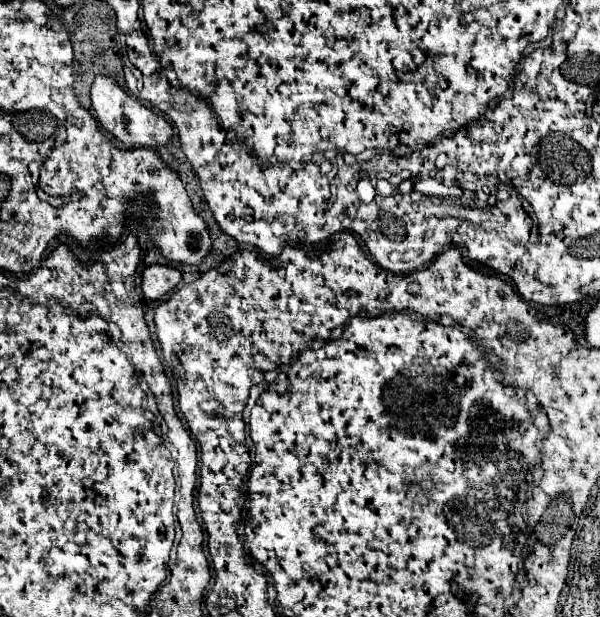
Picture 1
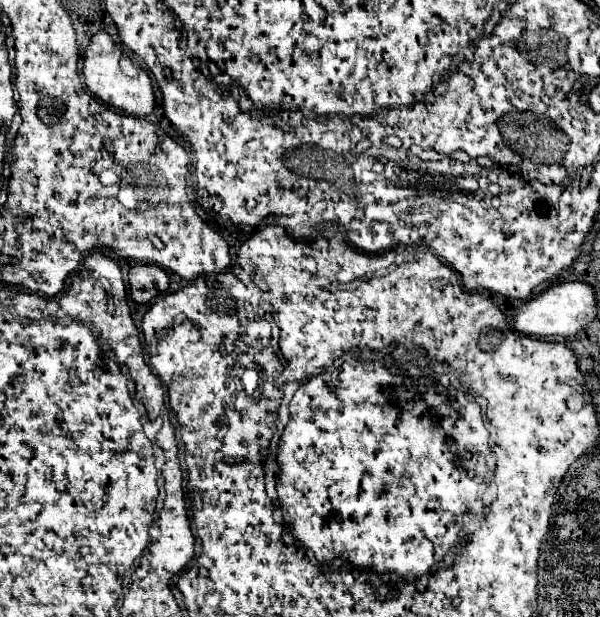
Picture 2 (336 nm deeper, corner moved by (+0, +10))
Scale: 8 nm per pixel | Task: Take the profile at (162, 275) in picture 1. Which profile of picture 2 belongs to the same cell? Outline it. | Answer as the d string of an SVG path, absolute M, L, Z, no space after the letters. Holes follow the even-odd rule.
M135 264L129 270L131 298L139 304L161 296L169 288L167 272L157 264Z

